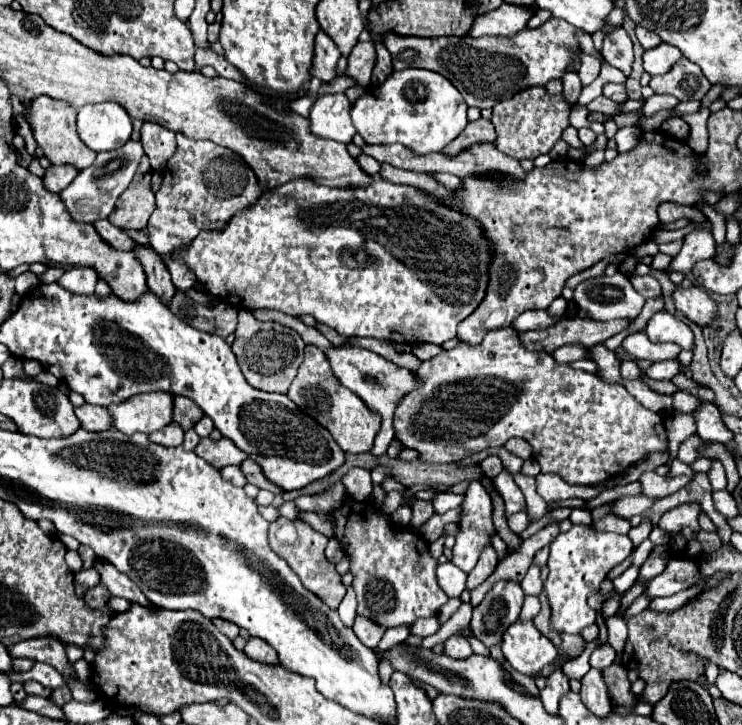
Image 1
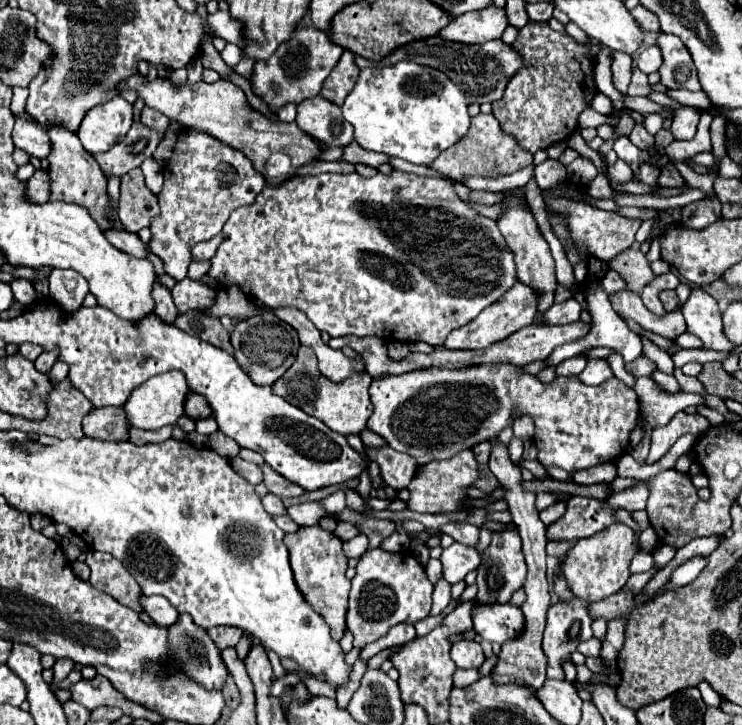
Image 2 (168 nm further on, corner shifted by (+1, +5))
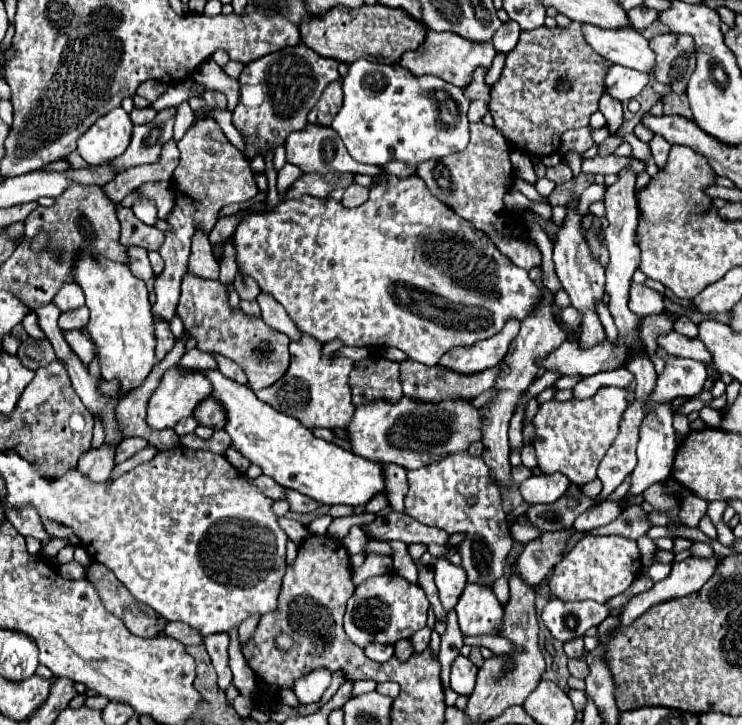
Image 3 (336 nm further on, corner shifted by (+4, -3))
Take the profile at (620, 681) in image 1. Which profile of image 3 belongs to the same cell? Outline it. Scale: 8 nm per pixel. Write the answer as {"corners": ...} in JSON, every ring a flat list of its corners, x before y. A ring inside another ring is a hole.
{"corners":[[571,659,569,661,569,673,573,677,579,677,579,679,585,679,589,675,589,665,583,661,583,659]]}

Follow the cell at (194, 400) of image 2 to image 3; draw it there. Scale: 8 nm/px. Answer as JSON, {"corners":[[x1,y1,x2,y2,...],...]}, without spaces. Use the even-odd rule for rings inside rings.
{"corners":[[213,397,199,403,193,417,201,425,207,425,207,427,213,427,213,429,223,429,225,427,225,413,221,413,221,405,217,405,217,401,213,401]]}

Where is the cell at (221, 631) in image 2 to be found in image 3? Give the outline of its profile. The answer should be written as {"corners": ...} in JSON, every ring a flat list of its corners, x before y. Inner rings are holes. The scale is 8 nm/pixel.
{"corners":[[215,633,205,637,205,647,211,657,211,663,219,677,219,689,227,691,231,685,231,669,227,659,227,647,229,647,229,635,227,633]]}

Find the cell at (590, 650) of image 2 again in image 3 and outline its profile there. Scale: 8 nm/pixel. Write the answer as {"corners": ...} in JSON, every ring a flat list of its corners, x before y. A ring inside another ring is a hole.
{"corners":[[577,637,577,641,567,641,565,653,569,659,579,659,583,655,583,637]]}

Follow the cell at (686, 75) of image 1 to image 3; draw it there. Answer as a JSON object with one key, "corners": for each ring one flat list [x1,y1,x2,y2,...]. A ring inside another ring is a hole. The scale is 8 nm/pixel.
{"corners":[[663,33,649,41,651,49,657,53,657,75,659,83,665,83,673,93,681,95,687,89,689,77,695,69,695,43,693,37]]}

